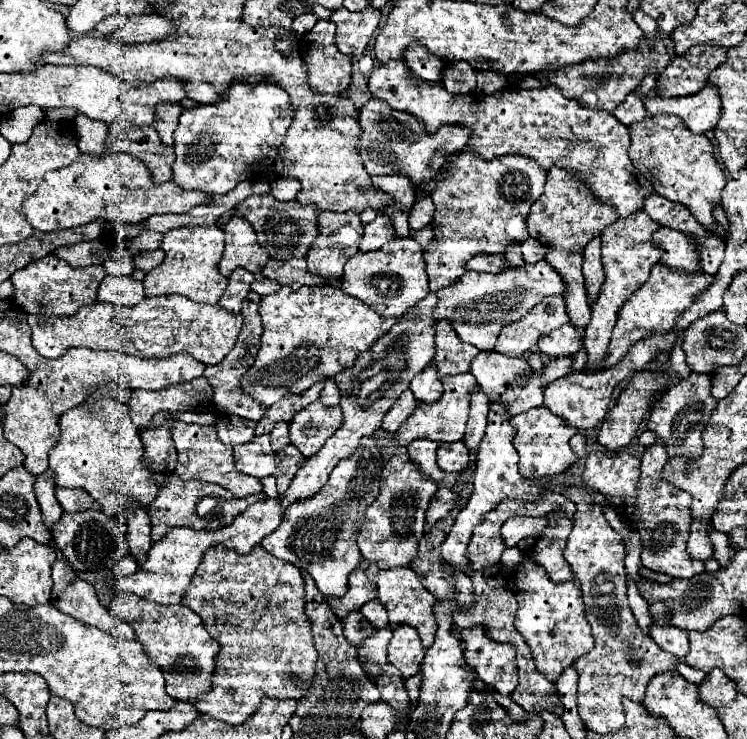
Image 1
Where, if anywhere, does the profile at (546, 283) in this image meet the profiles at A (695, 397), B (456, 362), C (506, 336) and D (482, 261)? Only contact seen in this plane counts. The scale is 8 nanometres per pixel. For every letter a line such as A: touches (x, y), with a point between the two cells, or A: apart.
A: apart
B: touches (459, 336)
C: touches (523, 315)
D: touches (486, 272)

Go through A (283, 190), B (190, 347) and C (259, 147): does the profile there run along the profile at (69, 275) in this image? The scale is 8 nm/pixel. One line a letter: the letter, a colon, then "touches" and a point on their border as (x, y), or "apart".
A: apart
B: touches (61, 315)
C: apart

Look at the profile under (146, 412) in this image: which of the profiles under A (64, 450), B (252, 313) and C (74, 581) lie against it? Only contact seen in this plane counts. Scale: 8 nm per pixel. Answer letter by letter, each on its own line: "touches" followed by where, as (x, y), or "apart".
A: touches (131, 418)
B: touches (211, 386)
C: apart

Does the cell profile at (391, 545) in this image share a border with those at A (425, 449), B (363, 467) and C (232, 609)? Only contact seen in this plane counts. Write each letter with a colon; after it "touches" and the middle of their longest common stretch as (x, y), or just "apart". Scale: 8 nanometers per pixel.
A: touches (421, 471)
B: touches (366, 512)
C: apart

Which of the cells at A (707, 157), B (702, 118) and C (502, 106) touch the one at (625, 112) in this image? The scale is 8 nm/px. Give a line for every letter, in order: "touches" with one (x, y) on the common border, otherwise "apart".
A: touches (638, 121)
B: touches (646, 105)
C: touches (619, 120)

